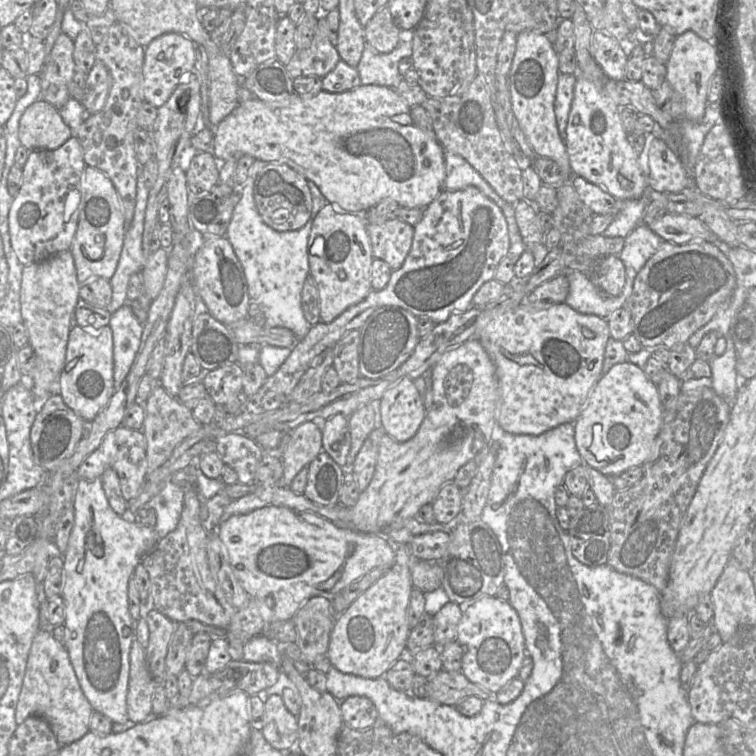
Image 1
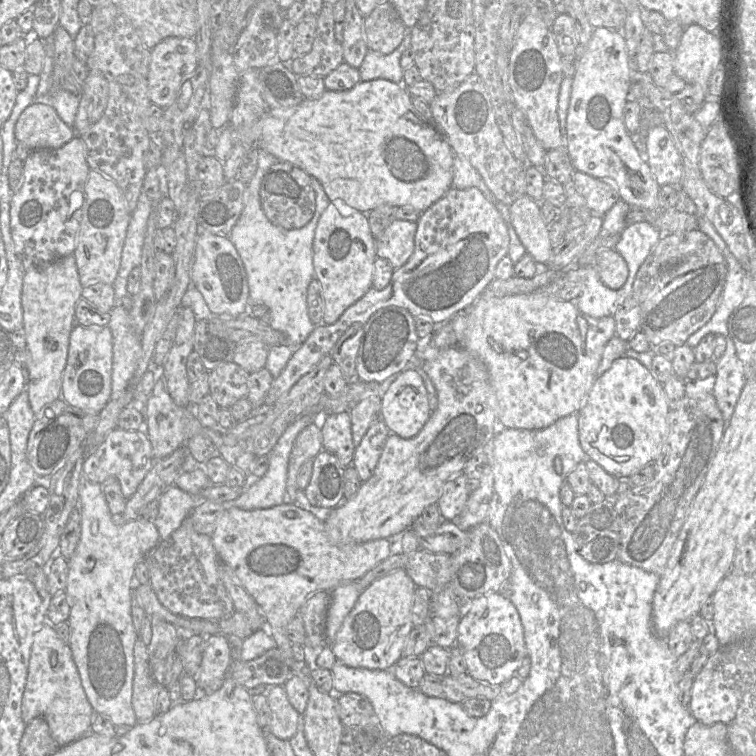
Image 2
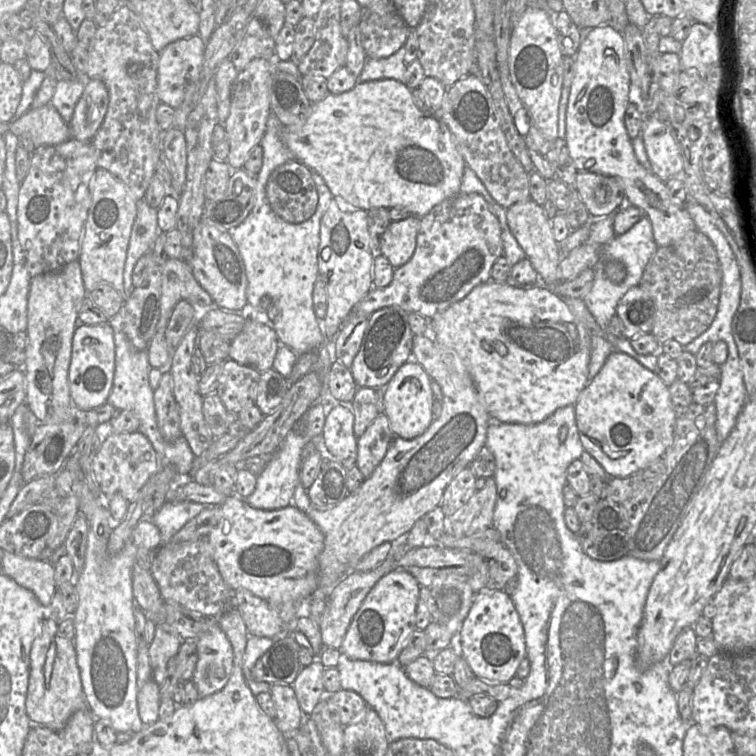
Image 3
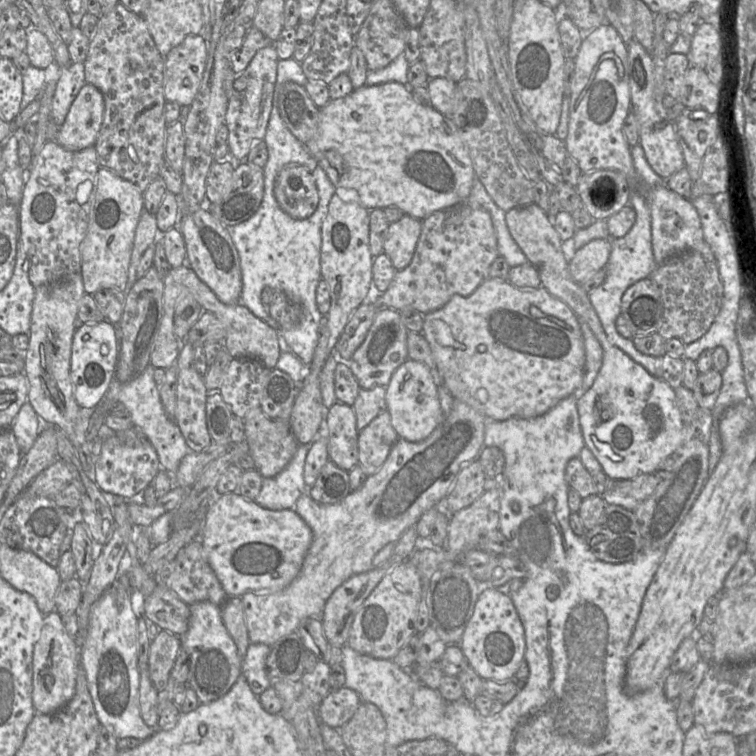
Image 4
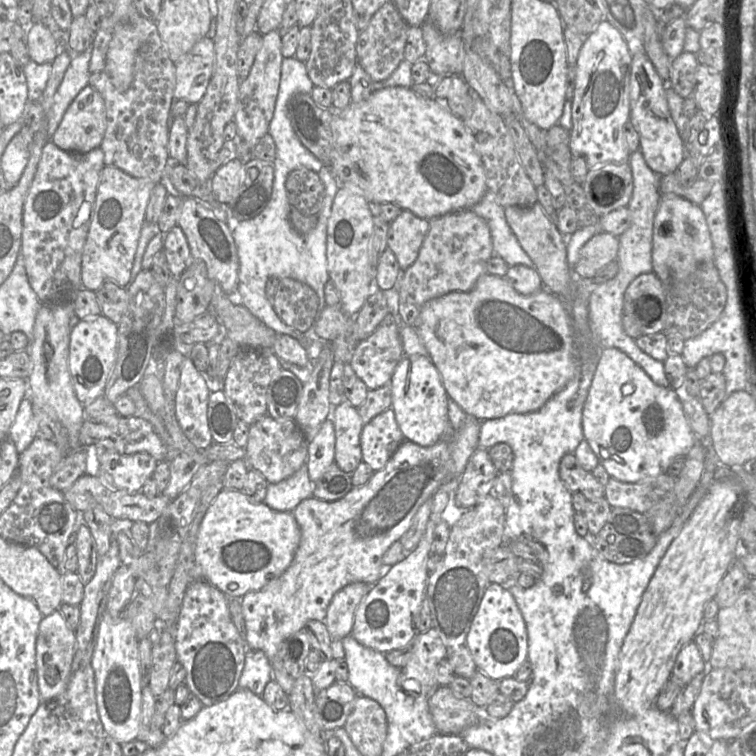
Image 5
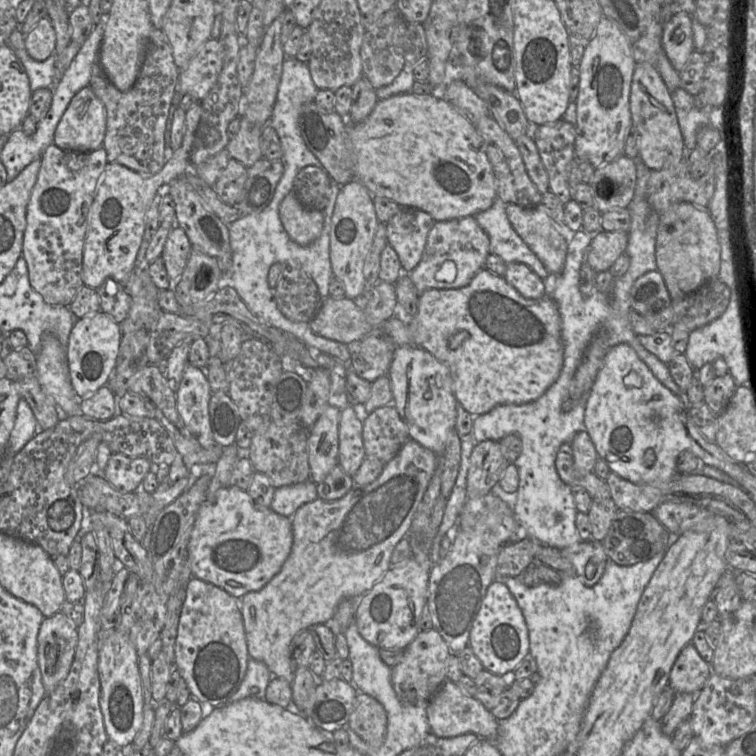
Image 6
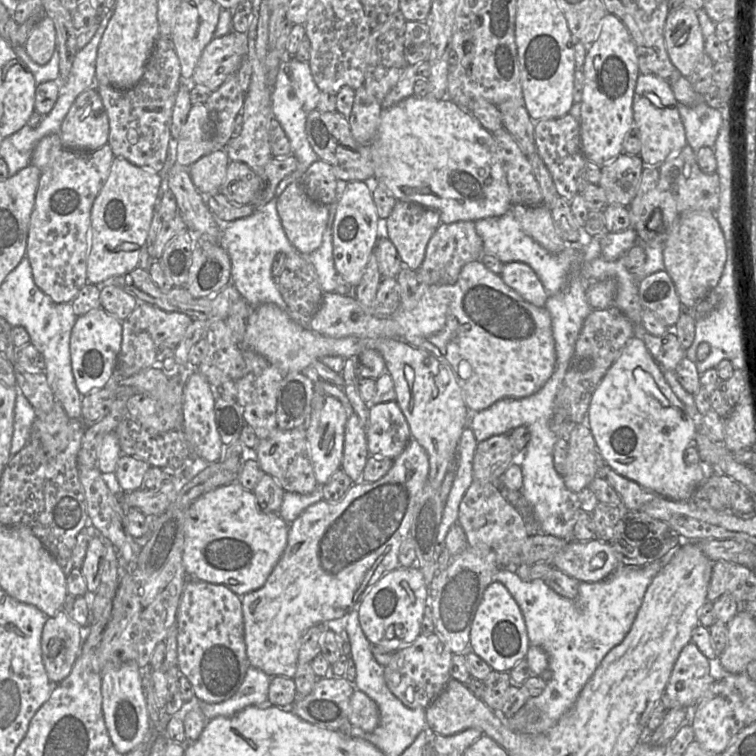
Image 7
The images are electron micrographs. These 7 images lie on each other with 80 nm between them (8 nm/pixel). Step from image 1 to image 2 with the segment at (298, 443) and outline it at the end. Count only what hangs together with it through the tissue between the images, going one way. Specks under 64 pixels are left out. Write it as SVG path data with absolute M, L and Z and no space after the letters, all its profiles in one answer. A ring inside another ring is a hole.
M311 423L298 434L292 447L288 463L286 501L308 502L304 496L304 490L299 489L297 485L297 476L301 467L308 460L313 460L321 450L323 450L322 432L315 423Z

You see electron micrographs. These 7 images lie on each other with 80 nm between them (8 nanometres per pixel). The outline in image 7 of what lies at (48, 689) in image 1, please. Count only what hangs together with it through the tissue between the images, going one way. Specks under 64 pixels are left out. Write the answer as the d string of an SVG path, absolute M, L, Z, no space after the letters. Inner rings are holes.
M61 609L46 620L41 636L43 664L49 680L58 684L71 672L84 641L85 629Z

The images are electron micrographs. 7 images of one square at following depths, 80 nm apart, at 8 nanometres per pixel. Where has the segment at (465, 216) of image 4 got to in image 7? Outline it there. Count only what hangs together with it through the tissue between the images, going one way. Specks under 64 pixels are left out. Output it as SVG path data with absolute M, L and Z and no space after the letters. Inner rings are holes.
M473 221L440 223L428 242L424 260L416 272L419 284L453 285L457 282L462 268L473 261L481 260L483 242L475 230Z

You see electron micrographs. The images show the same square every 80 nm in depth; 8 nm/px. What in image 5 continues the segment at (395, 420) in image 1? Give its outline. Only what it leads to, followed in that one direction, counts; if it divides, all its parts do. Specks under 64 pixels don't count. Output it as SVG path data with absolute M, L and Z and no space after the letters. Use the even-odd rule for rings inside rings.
M404 355L393 372L389 386L391 408L405 440L421 447L430 447L442 440L445 428L451 425L448 418L449 397L429 356Z

